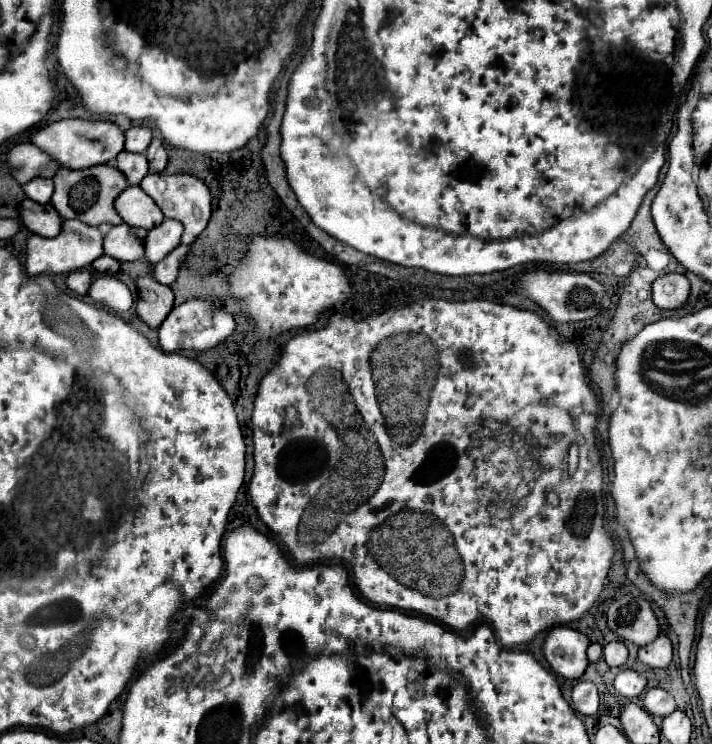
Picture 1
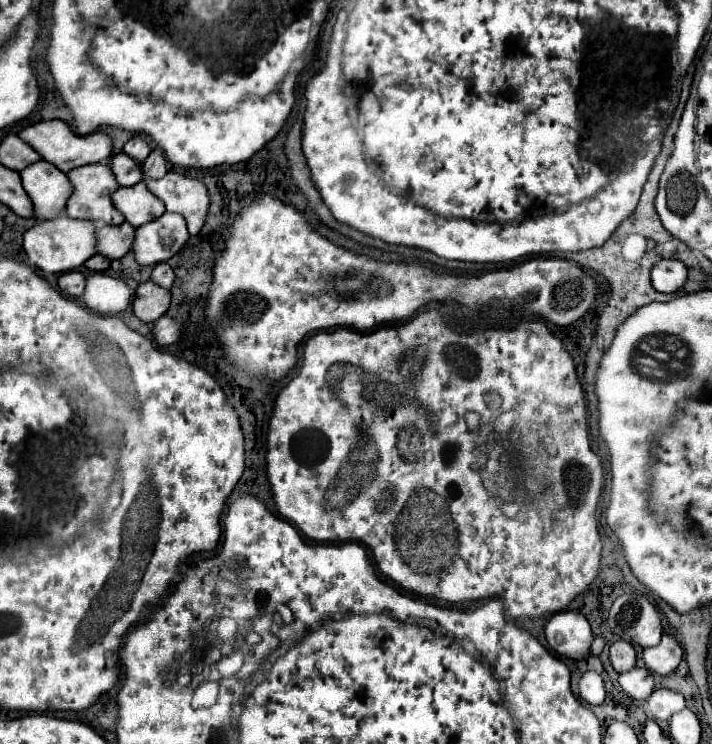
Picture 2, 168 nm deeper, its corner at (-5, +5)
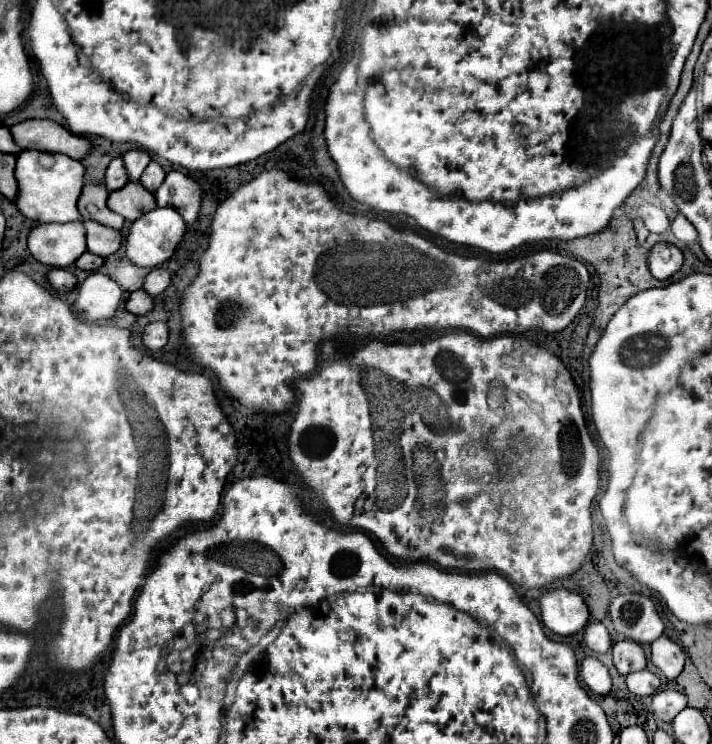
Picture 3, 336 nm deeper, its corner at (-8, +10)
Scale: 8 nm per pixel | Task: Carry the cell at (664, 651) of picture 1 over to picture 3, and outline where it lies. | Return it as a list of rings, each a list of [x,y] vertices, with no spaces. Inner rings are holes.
[[[661,636],[651,644],[651,660],[667,680],[675,680],[683,670],[685,652],[677,642]]]

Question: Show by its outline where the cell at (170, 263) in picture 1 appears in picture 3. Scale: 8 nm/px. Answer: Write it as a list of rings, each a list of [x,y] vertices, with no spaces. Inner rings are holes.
[[[159,266],[159,268],[153,268],[147,278],[145,278],[145,284],[143,284],[143,290],[149,294],[149,296],[159,296],[171,282],[171,274],[167,268]]]

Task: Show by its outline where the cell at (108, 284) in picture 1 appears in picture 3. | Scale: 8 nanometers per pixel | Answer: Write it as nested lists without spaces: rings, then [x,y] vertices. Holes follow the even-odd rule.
[[[93,272],[77,288],[77,312],[87,322],[109,320],[115,314],[121,296],[123,290],[117,282],[101,272]]]

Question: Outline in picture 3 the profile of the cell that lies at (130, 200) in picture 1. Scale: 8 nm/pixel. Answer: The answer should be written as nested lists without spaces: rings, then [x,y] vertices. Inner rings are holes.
[[[129,182],[125,184],[121,190],[115,190],[109,194],[107,198],[107,206],[121,214],[125,220],[133,222],[137,220],[141,214],[153,210],[157,204],[155,204],[155,198],[149,190],[145,190],[141,186],[141,182]]]

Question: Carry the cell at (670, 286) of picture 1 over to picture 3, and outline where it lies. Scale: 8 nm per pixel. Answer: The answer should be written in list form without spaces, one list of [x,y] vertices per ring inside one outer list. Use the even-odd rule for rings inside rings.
[[[657,242],[649,252],[649,270],[655,278],[667,280],[671,274],[675,274],[683,264],[683,252],[667,242]]]

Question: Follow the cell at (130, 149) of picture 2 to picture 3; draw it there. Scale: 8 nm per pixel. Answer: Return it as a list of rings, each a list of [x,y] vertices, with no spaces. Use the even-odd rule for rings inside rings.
[[[129,150],[125,156],[123,156],[123,162],[125,162],[125,170],[127,170],[127,176],[131,182],[139,180],[143,170],[147,168],[147,164],[151,162],[151,156],[145,152],[145,150]]]

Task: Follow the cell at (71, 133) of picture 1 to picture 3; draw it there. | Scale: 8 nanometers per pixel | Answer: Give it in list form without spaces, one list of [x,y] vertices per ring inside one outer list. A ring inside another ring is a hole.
[[[25,120],[11,126],[9,132],[21,150],[59,152],[75,160],[81,160],[89,152],[89,142],[85,138],[71,134],[51,120]]]

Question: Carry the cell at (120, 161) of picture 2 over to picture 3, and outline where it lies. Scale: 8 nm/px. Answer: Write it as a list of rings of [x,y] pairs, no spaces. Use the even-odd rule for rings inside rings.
[[[115,158],[111,160],[111,164],[107,166],[107,172],[105,172],[105,186],[109,192],[113,190],[119,190],[127,184],[127,172],[125,172],[125,166],[123,166],[123,160],[121,158]]]

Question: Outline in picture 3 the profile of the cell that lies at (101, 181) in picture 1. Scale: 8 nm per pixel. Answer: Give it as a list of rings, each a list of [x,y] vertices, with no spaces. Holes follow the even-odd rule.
[[[87,182],[83,186],[83,194],[79,198],[79,212],[83,214],[83,218],[89,218],[89,220],[99,222],[103,226],[111,226],[115,230],[121,230],[125,220],[107,208],[107,204],[105,204],[107,196],[109,196],[109,192],[103,184]]]

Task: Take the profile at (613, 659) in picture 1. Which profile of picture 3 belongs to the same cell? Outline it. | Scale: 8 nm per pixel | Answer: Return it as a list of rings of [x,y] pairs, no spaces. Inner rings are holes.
[[[623,640],[623,642],[613,644],[613,660],[615,660],[617,672],[623,676],[645,670],[645,666],[647,666],[643,648],[633,640]]]

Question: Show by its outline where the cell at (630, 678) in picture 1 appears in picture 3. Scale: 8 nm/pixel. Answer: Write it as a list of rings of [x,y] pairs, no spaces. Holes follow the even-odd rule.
[[[641,670],[641,672],[633,672],[633,674],[627,674],[627,688],[631,694],[635,696],[653,696],[655,692],[659,692],[659,676],[649,672],[649,670]]]

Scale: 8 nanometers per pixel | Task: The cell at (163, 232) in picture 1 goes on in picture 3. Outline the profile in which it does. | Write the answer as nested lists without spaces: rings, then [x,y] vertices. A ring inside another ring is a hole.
[[[155,208],[151,212],[145,212],[141,218],[137,218],[129,230],[129,236],[125,240],[125,250],[127,250],[127,258],[135,264],[135,266],[147,266],[147,268],[155,268],[163,262],[167,262],[177,244],[181,242],[185,234],[185,222],[183,218],[177,214],[175,208]]]

